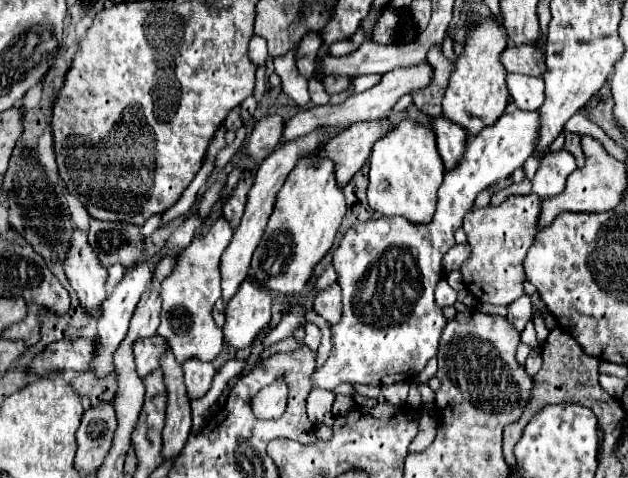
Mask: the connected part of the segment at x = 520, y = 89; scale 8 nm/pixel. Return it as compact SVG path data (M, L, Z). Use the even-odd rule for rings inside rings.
M507 75L507 89L515 105L523 111L537 111L545 101L545 83L541 77Z

